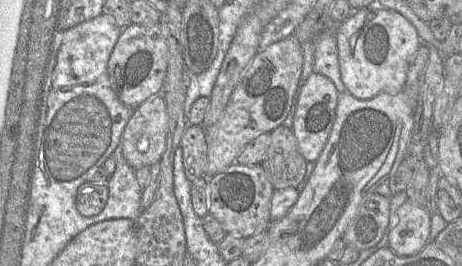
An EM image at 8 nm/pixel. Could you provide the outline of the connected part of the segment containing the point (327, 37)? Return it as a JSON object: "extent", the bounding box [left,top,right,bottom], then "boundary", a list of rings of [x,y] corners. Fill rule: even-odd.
{"extent":[313,23,348,93],"boundary":[[[331,23],[315,41],[313,72],[329,78],[338,93],[348,92],[342,82],[337,47],[336,27],[339,23]]]}

